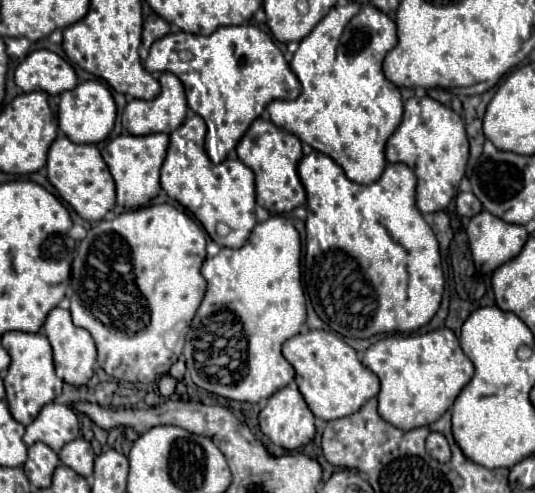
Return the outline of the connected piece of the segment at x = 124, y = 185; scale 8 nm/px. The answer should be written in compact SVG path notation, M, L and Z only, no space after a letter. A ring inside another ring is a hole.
M122 134L110 140L102 148L102 158L110 168L110 174L116 182L118 204L124 208L142 208L160 192L160 166L164 162L168 148L168 134L148 134L148 136L132 136Z

